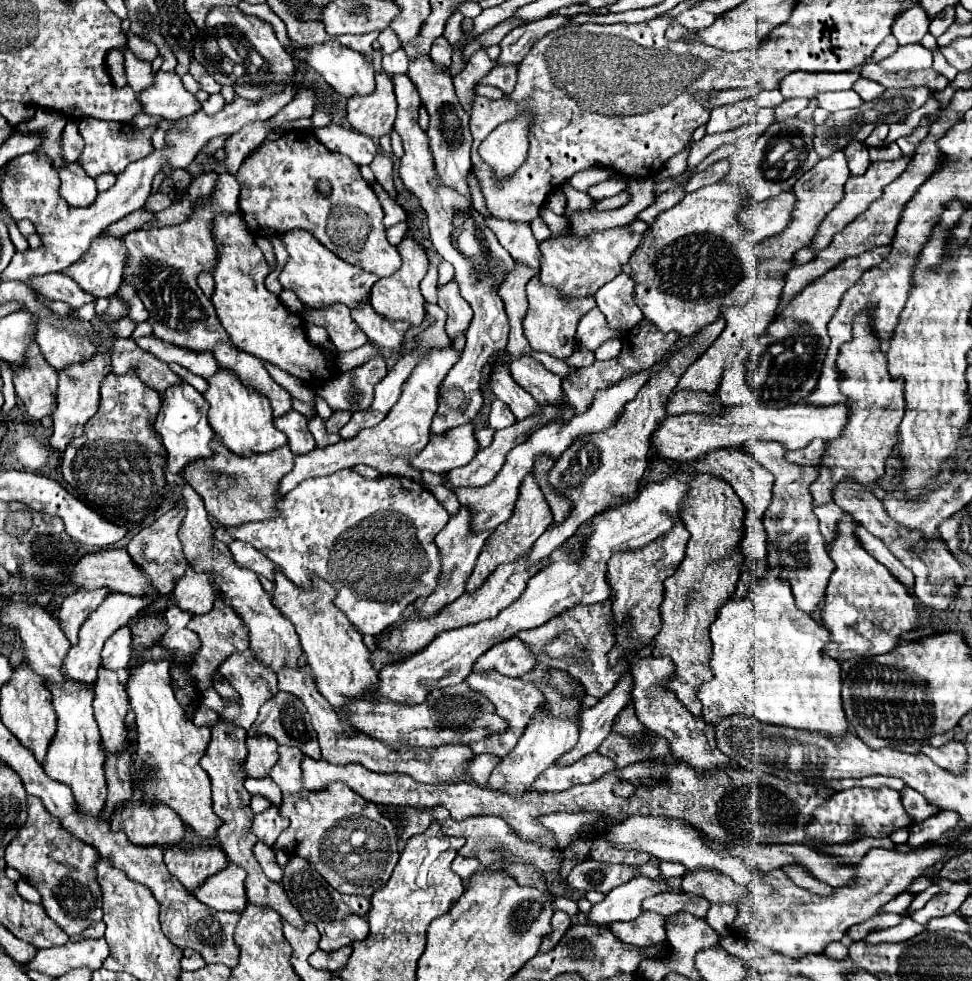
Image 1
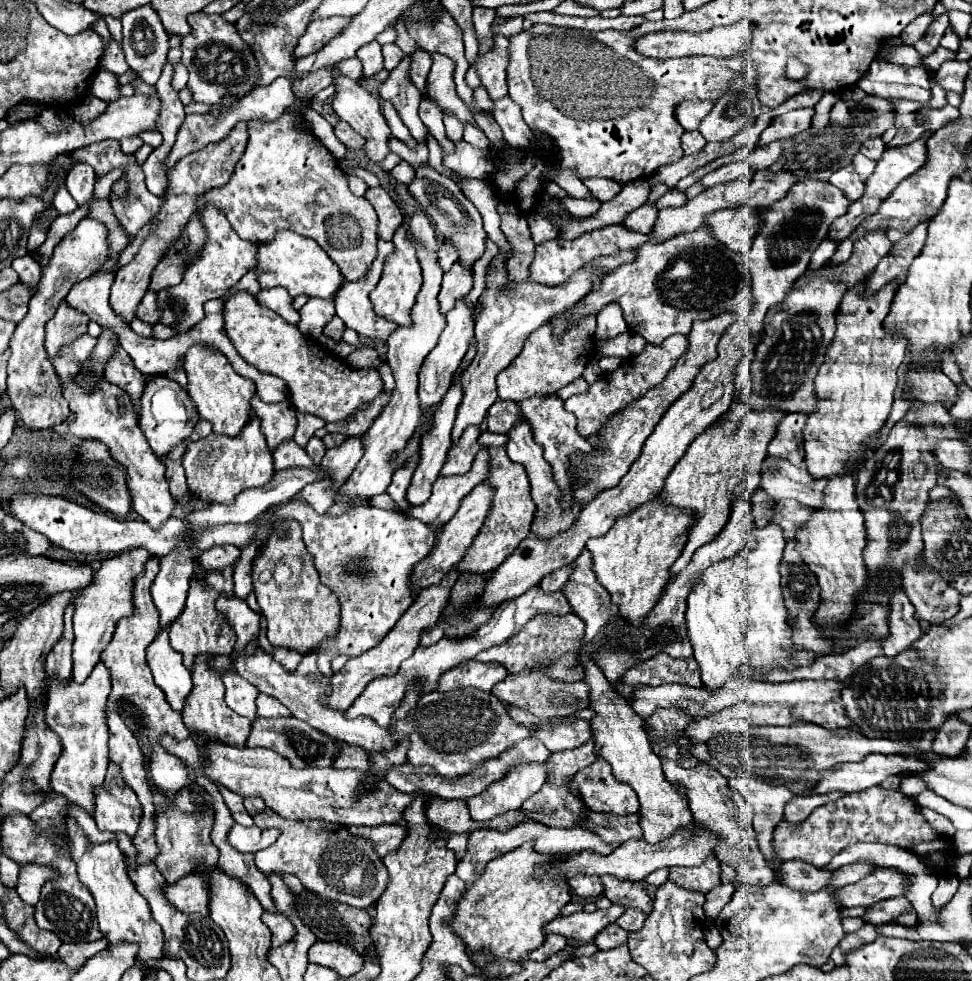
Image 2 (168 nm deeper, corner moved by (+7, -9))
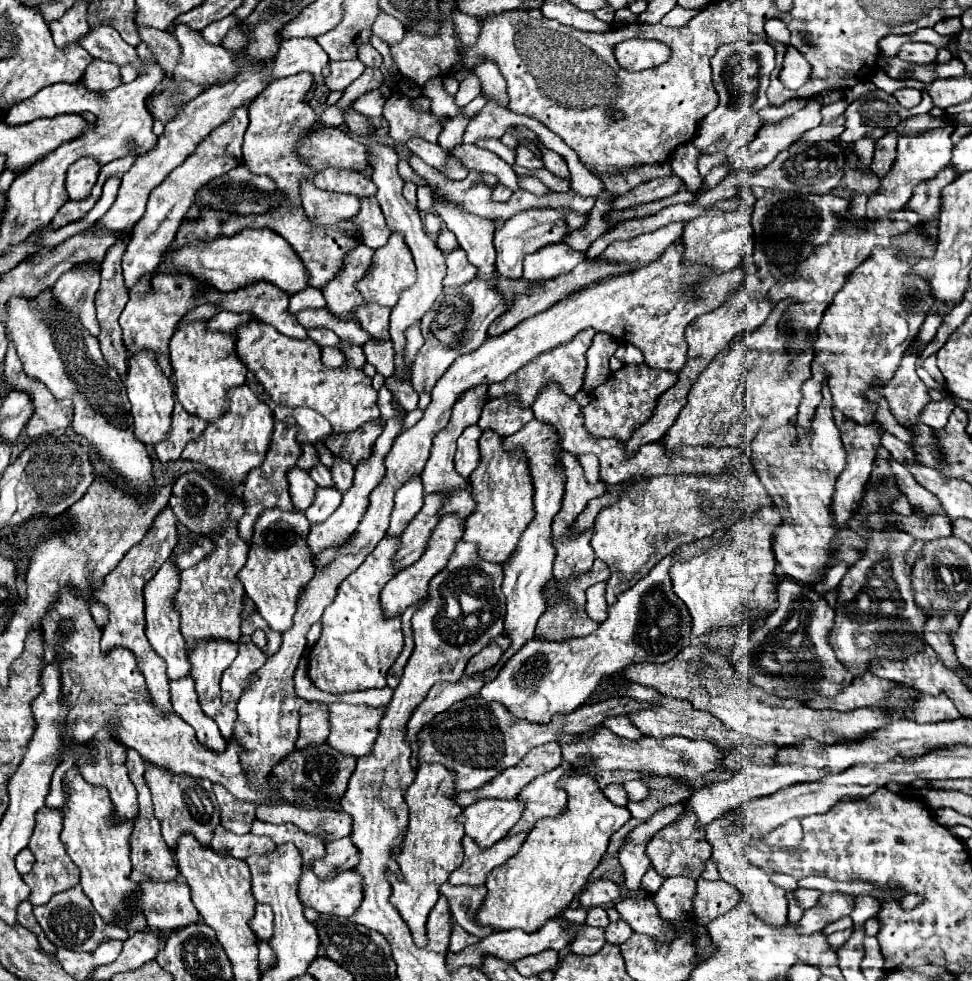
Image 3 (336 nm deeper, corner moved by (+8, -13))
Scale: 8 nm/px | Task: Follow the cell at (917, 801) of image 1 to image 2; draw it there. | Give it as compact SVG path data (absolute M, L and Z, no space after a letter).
M920 808L920 812L924 812L924 818L932 824L932 828L942 832L944 836L954 836L954 826L946 816L942 816L942 814L934 812L934 810L926 810L926 808Z

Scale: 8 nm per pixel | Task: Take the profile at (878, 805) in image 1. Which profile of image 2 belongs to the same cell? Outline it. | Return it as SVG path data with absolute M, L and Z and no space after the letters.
M868 788L868 792L856 792L852 796L842 796L834 802L818 806L798 828L788 822L780 822L774 830L772 850L782 860L798 858L816 868L824 868L838 852L856 842L894 844L932 862L936 868L946 856L952 858L952 842L938 834L924 820L924 816L918 812L918 806L902 792L884 788Z

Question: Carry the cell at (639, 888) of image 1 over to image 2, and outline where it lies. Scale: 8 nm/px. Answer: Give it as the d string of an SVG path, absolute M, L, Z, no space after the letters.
M612 904L608 910L596 910L592 914L588 912L574 912L572 916L558 916L556 920L548 922L544 926L544 938L548 934L560 934L570 942L580 942L588 944L594 940L594 936L606 928L608 924L616 922L616 918L624 912L626 908L620 908L620 904Z

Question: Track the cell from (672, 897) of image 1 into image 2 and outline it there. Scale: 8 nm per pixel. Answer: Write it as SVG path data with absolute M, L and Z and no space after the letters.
M630 908L624 912L624 916L620 916L620 920L616 920L616 924L628 932L634 932L634 930L640 930L642 924L646 920L646 914L636 910L636 908Z

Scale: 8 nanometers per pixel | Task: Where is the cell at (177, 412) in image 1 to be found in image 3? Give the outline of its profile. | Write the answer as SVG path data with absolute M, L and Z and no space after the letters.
M141 350L135 352L129 358L129 374L125 380L127 386L127 396L131 400L131 414L135 418L135 438L141 440L143 444L159 444L167 438L169 430L171 430L171 422L173 422L173 408L175 408L175 394L173 388L169 384L169 378L165 378L163 370L159 368L155 354Z

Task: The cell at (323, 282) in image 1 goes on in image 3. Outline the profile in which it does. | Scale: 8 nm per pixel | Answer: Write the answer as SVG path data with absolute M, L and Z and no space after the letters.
M269 228L243 230L231 238L187 246L175 254L175 266L183 272L189 270L191 276L207 280L219 292L235 292L235 288L243 288L243 284L257 282L271 282L291 296L309 288L307 270L299 256L295 256L295 250L291 250L291 244L281 236L275 236Z

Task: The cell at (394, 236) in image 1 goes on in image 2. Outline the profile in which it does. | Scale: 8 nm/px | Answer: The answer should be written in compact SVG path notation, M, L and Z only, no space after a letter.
M378 240L378 254L370 266L370 270L364 274L364 278L356 280L356 282L344 282L340 286L340 290L334 294L334 302L336 302L336 314L342 318L342 322L346 324L346 328L352 328L356 330L358 334L366 336L366 338L376 338L380 342L386 342L388 336L398 328L394 322L390 320L384 320L380 316L376 316L374 308L372 308L372 302L370 302L370 292L376 288L378 280L380 280L380 272L382 272L382 264L384 264L384 258L392 252L392 242L382 242Z

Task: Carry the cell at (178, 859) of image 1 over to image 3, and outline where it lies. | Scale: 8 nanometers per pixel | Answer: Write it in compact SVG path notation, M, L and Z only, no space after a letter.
M147 766L145 768L145 780L153 794L153 806L155 816L161 822L163 828L163 840L171 850L177 848L177 840L183 834L193 834L203 846L209 846L213 830L221 822L221 810L213 794L213 784L209 780L197 780L187 774L173 774L165 768Z

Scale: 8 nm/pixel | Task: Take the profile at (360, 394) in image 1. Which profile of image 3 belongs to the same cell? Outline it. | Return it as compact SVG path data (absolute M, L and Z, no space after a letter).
M373 420L371 424L363 424L363 428L357 428L355 432L331 436L331 440L327 440L327 448L333 454L341 454L351 464L357 464L361 458L367 458L371 454L371 448L381 432L381 420Z

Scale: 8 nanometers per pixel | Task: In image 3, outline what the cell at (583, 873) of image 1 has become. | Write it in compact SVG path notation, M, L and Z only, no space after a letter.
M597 880L585 886L579 894L579 902L583 908L595 908L595 906L609 906L621 896L619 886L613 884L611 880Z

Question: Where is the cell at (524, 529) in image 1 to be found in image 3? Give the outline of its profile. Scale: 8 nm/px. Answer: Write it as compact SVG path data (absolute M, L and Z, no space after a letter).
M485 430L479 438L479 452L479 466L469 476L475 510L471 516L467 516L463 542L475 542L479 558L493 564L503 564L513 554L521 532L527 528L535 514L531 476L525 458L519 454L505 454L501 450L501 436L493 430Z

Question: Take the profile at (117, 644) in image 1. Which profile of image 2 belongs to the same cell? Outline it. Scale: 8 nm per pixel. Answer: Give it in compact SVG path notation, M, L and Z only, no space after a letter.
M96 664L84 684L60 684L52 678L52 688L46 700L46 722L62 740L62 754L52 770L50 786L56 794L82 806L88 814L94 808L94 786L104 782L108 768L108 724L104 716L110 694L110 676L104 664Z

